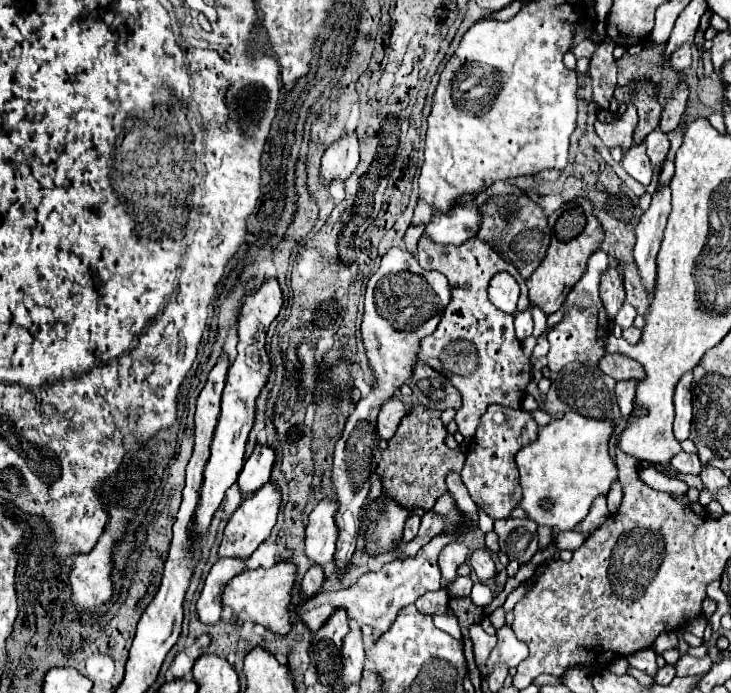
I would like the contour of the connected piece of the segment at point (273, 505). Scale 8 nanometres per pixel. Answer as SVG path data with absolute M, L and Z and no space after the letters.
M272 482L262 486L252 498L246 498L238 506L238 510L232 514L232 518L224 530L218 558L242 558L242 560L250 558L256 552L256 548L270 536L270 532L276 524L278 506L280 506L280 490L276 486L272 486Z

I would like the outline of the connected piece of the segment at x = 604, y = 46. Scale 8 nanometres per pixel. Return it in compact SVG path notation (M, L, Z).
M606 38L594 52L590 60L590 78L592 78L592 90L594 90L594 102L598 102L600 108L610 106L610 98L614 94L616 86L616 60L612 56L614 50L612 38Z

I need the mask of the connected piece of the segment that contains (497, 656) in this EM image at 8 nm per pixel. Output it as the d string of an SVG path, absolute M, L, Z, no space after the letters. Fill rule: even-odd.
M502 626L496 632L496 636L498 636L498 644L486 662L488 674L492 674L492 668L500 662L512 668L512 666L518 666L528 656L528 646L524 642L520 642L508 626Z

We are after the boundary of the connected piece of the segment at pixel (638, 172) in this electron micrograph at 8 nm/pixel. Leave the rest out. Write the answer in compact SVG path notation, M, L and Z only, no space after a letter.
M644 142L632 144L632 146L626 150L626 154L624 154L624 158L622 158L622 166L626 168L626 172L628 172L632 178L636 178L640 184L644 184L644 186L650 184L653 176L653 166L647 156Z

